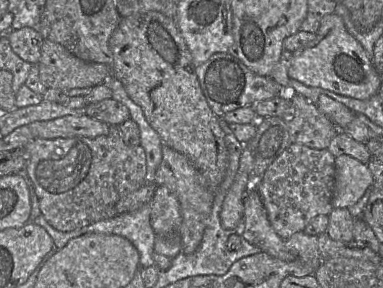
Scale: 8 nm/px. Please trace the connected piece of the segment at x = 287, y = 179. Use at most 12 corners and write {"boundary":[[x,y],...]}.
{"boundary":[[290,144],[251,188],[283,240],[333,210],[334,157]]}

